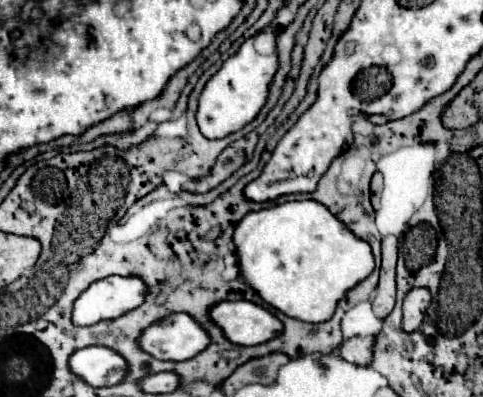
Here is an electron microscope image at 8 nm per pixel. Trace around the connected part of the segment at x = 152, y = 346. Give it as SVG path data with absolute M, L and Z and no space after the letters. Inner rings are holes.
M178 312L148 326L138 342L158 360L188 360L210 344L210 336L190 314Z

